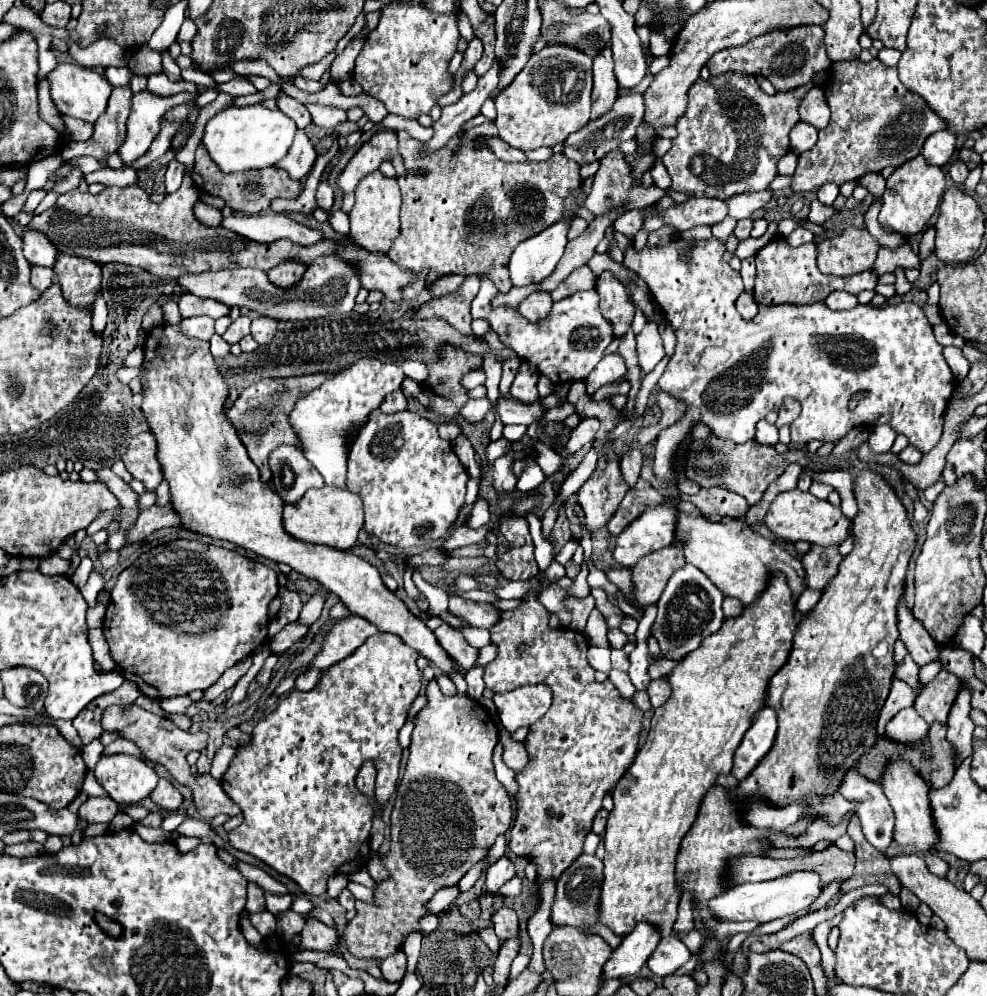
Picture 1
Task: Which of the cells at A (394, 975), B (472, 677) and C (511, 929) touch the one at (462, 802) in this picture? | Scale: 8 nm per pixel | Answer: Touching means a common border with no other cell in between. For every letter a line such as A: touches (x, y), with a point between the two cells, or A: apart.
A: touches (390, 954)
B: touches (471, 697)
C: apart

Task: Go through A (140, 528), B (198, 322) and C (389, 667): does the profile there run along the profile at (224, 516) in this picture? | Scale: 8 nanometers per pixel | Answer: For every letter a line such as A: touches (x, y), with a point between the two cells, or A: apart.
A: touches (176, 511)
B: touches (190, 337)
C: touches (402, 640)

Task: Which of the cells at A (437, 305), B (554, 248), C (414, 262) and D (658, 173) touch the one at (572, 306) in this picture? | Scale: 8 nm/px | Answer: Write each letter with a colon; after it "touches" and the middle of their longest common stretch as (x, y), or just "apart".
A: touches (471, 303)
B: apart
C: touches (488, 277)
D: apart

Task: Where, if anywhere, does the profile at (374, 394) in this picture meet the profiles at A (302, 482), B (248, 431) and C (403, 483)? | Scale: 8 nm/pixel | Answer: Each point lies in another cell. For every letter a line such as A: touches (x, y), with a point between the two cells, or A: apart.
A: touches (311, 464)
B: touches (294, 404)
C: touches (351, 445)

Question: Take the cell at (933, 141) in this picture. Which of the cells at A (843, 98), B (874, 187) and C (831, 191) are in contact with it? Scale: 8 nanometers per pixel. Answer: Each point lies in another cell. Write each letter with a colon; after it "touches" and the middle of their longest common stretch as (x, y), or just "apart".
A: touches (928, 136)
B: apart
C: apart

